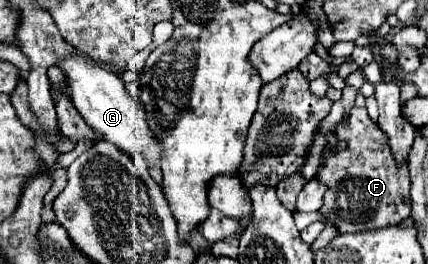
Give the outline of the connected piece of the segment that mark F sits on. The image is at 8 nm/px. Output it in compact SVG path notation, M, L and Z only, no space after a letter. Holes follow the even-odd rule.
M354 106L338 126L336 146L326 154L316 180L326 186L324 204L318 214L322 222L334 226L338 234L396 226L412 212L408 166L406 162L396 162L386 132L368 116L364 106ZM342 142L346 146L338 150Z

